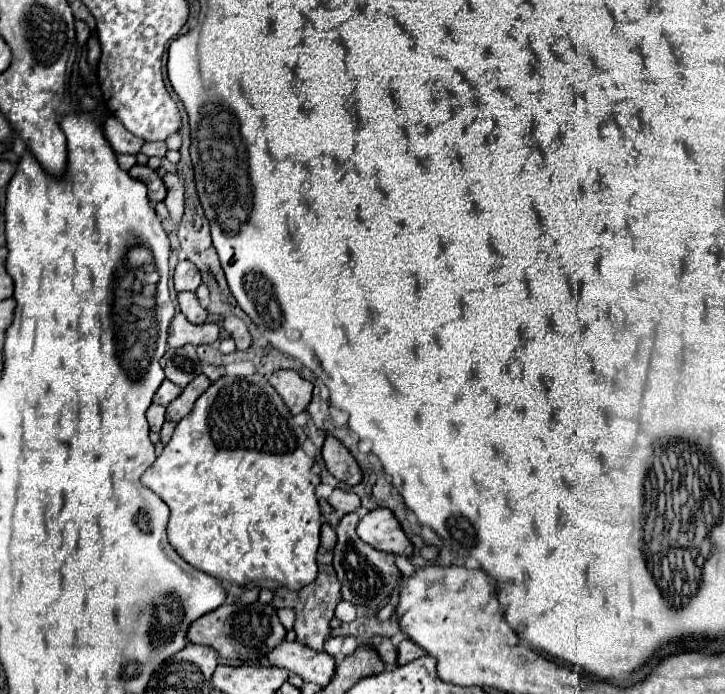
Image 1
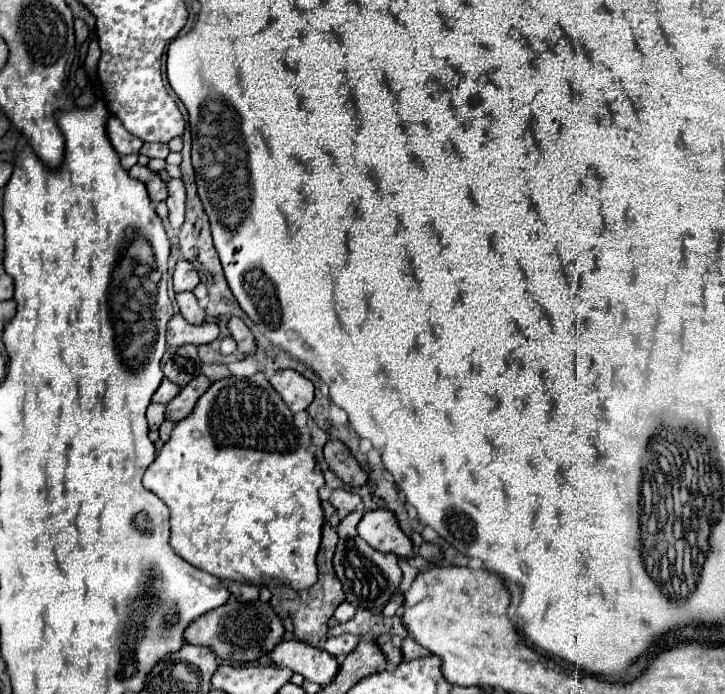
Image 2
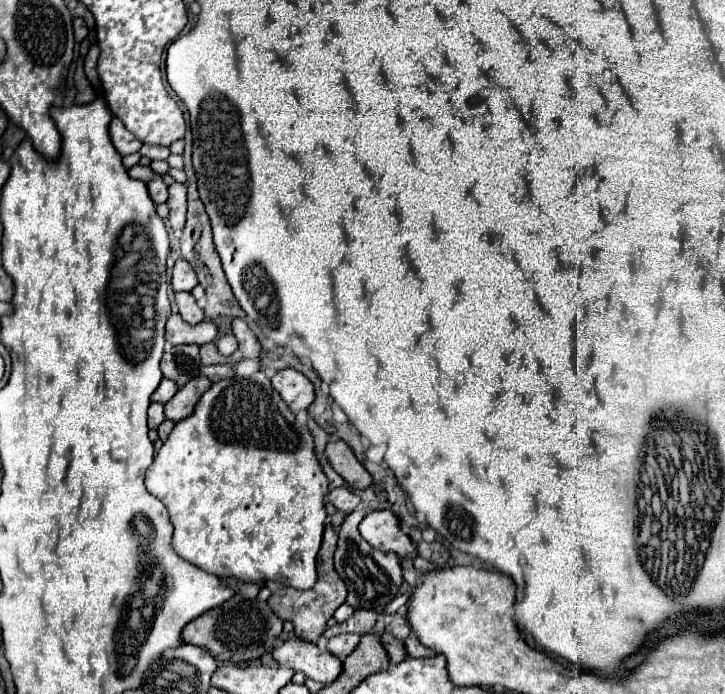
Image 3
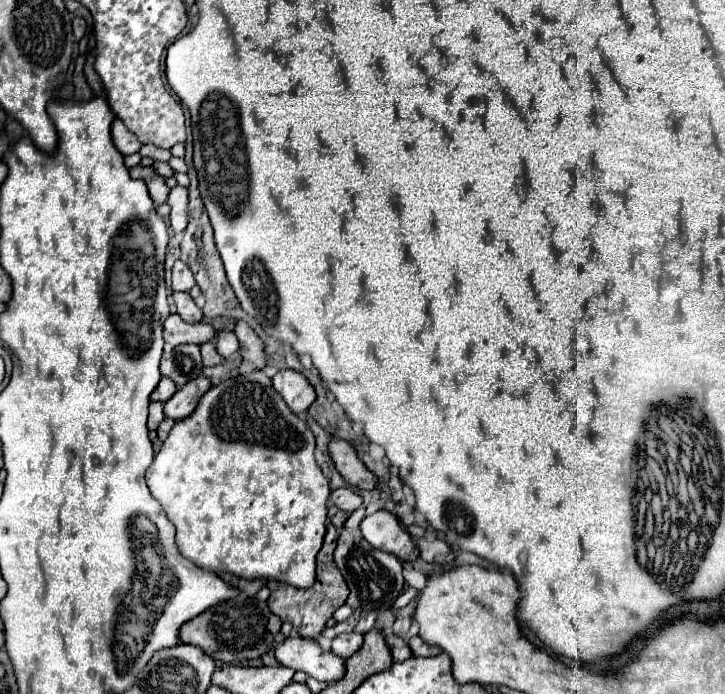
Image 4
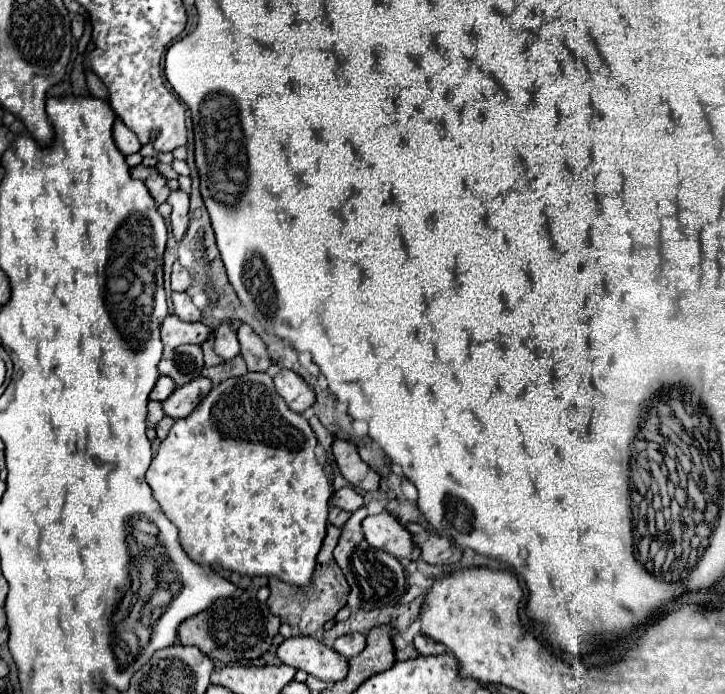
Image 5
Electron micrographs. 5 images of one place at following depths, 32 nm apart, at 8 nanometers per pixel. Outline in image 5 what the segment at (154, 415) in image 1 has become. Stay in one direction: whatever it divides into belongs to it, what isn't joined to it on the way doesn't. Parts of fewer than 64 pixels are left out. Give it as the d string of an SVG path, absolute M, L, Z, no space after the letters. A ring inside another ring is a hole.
M148 402L148 416L146 416L146 426L156 428L156 424L164 418L162 404L160 402Z

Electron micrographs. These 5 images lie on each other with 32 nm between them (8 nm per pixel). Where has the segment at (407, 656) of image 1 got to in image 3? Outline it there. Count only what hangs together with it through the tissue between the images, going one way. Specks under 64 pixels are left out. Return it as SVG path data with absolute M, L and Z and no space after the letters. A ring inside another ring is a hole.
M406 640L406 644L408 644L408 654L410 656L416 656L416 658L420 658L420 656L434 656L436 652L432 652L430 648L424 648L418 640Z

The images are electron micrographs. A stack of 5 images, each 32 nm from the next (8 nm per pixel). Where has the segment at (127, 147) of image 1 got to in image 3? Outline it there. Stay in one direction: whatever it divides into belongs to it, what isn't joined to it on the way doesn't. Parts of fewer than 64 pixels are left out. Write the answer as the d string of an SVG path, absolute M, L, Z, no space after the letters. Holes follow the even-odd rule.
M120 120L110 122L110 138L122 156L134 154L142 148L142 142L136 136L132 136L132 132L128 132Z

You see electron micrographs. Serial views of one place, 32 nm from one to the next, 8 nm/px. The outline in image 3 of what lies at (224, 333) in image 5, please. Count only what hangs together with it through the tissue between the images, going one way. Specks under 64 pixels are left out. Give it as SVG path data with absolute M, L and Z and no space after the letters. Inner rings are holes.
M230 332L218 336L216 344L218 344L218 352L220 352L222 356L232 356L232 354L236 352L236 348L238 348L238 342L236 342L236 338L234 338Z

